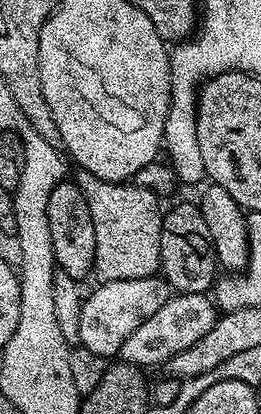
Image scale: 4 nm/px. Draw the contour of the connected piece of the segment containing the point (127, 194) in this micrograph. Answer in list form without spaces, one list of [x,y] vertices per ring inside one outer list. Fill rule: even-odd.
[[[78,169],[75,174],[72,180],[86,196],[96,231],[93,276],[98,276],[99,282],[155,276],[160,269],[160,231],[164,216],[157,195],[142,185],[134,185],[138,183],[105,181],[86,169]]]

